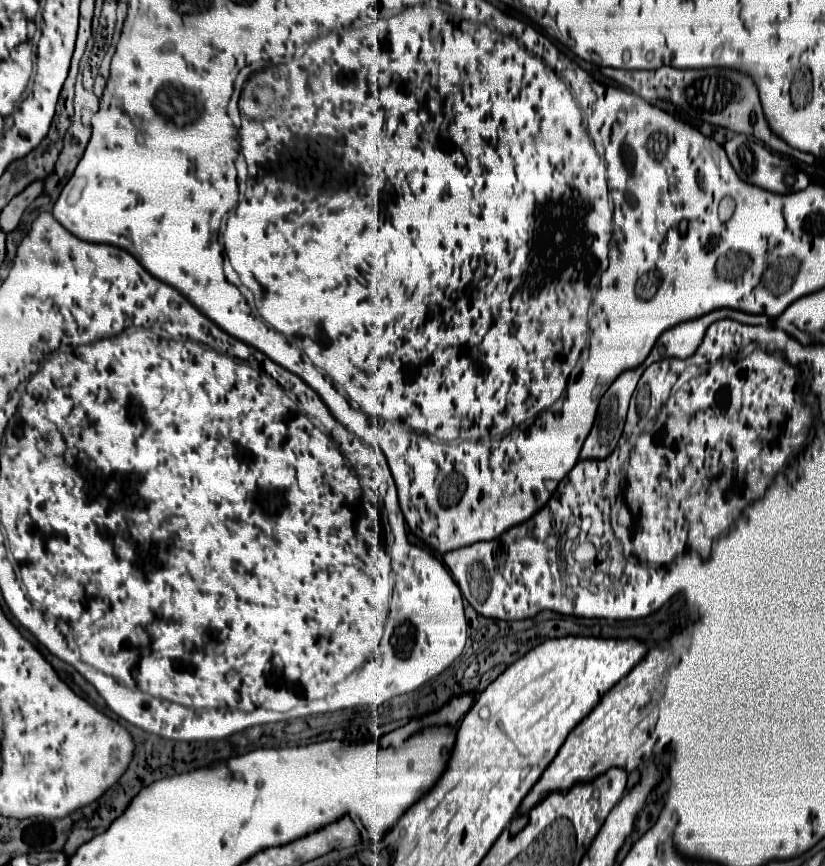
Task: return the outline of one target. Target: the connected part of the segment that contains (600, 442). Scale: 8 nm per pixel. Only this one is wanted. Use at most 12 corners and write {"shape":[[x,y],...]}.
{"shape":[[642,369],[624,371],[602,395],[582,461],[602,459],[622,437]]}

